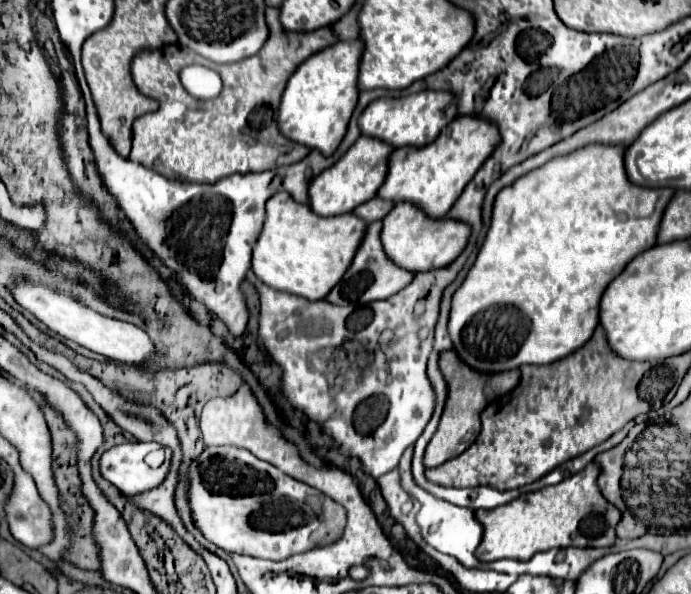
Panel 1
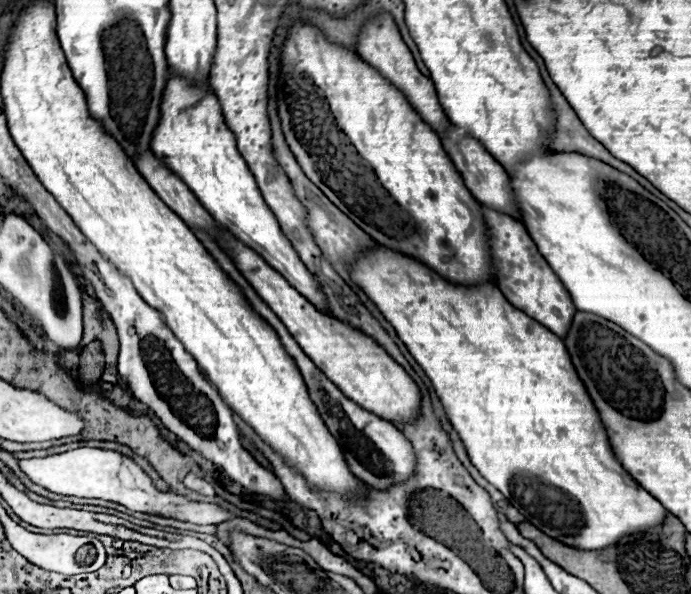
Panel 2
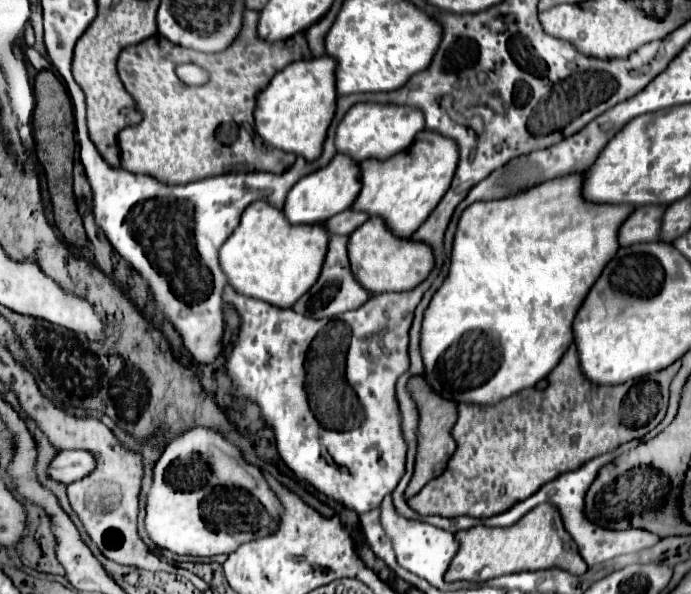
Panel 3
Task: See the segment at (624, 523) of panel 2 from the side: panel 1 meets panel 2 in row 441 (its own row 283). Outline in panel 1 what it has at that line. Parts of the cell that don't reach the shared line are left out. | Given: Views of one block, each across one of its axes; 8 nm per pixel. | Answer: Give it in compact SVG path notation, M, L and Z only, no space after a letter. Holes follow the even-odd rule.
M592 144L586 148L580 148L578 152L572 152L568 156L558 156L550 160L548 164L528 172L508 188L502 188L496 196L494 208L492 208L492 220L488 234L484 238L484 244L476 256L476 262L472 264L466 280L462 286L454 292L452 304L450 304L450 318L448 318L448 334L452 340L454 352L458 352L460 360L468 364L472 370L480 374L496 374L520 368L524 364L552 364L552 360L560 360L568 354L572 354L576 348L580 348L594 332L598 324L598 302L606 286L624 270L624 266L638 256L640 252L652 248L656 244L656 230L660 224L660 216L672 198L670 188L636 188L628 182L624 172L624 146L604 146L604 144Z

